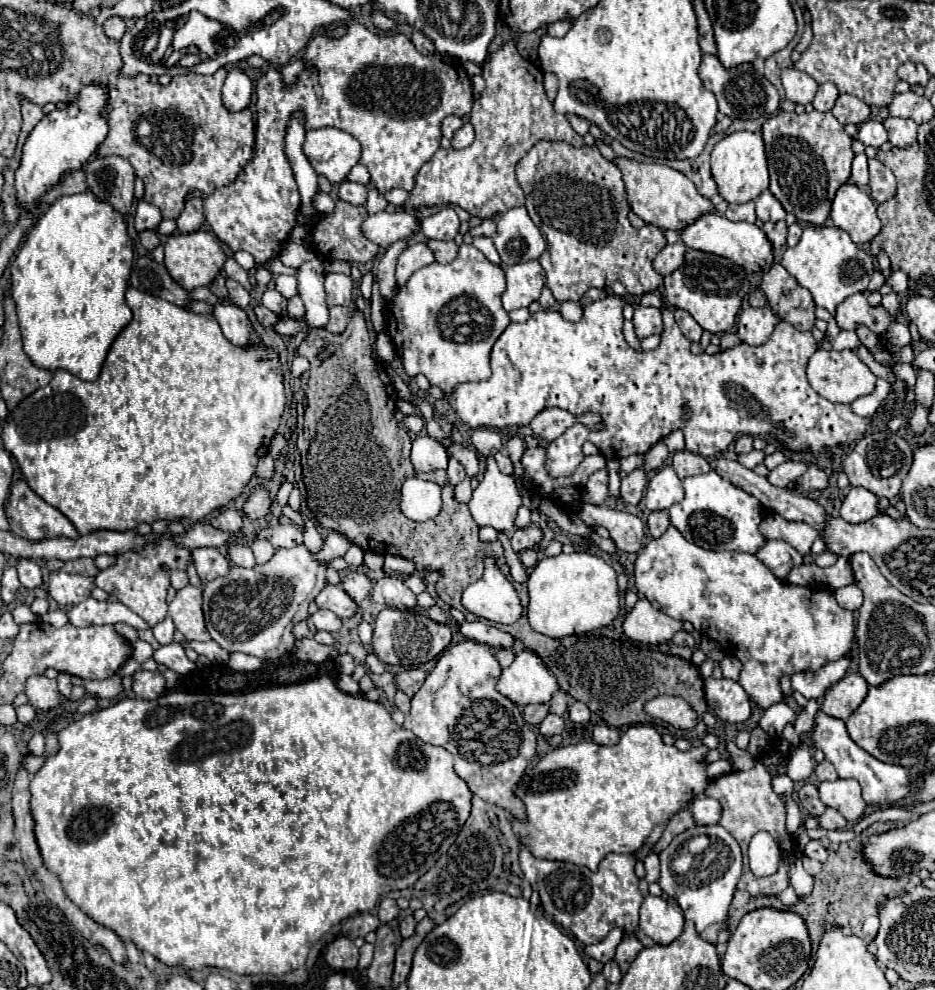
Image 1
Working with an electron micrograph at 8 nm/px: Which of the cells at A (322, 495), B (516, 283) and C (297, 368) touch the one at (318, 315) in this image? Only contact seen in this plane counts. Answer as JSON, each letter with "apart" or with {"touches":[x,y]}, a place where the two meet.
{"A":{"touches":[316,329]},"B":"apart","C":"apart"}

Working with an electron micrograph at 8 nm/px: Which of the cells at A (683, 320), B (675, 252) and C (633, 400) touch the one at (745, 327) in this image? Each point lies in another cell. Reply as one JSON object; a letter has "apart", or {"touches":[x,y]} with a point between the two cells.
{"A":"apart","B":"apart","C":{"touches":[766,341]}}

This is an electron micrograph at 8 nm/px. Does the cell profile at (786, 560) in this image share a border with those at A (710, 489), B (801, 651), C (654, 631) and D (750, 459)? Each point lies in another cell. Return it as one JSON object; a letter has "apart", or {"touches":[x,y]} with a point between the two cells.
{"A":{"touches":[760,547]},"B":{"touches":[768,568]},"C":"apart","D":"apart"}

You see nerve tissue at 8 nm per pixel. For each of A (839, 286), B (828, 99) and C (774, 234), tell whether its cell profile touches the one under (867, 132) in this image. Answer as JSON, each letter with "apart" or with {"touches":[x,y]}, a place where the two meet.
{"A":"apart","B":"apart","C":"apart"}

